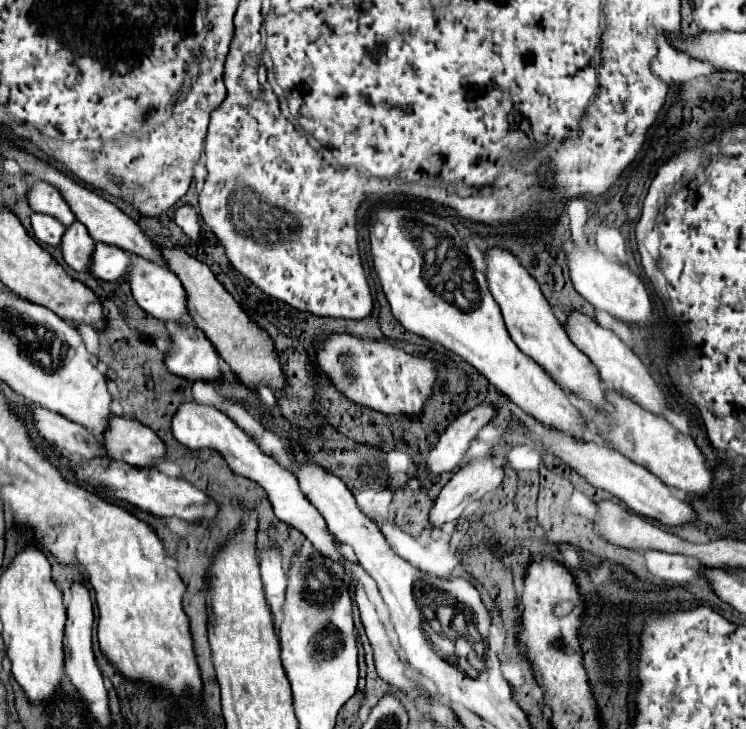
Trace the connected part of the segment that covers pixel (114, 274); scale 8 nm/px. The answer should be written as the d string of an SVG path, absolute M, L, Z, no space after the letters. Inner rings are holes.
M97 242L93 260L91 260L91 272L105 282L117 282L123 274L129 272L131 258L125 254L125 250Z

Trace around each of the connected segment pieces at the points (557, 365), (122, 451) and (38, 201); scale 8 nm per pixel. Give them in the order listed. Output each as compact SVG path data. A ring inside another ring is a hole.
M493 248L487 254L487 280L489 290L501 308L505 326L513 342L519 346L519 350L525 352L529 358L533 358L561 388L565 388L575 398L587 400L589 404L593 404L593 408L609 408L605 404L605 388L597 368L567 338L565 326L555 318L549 302L541 294L539 284L535 282L535 278L527 274L527 270L519 264L519 260L511 252Z
M111 416L103 444L113 460L137 464L137 468L157 468L157 462L167 458L165 444L151 428L119 416Z
M35 182L31 186L29 204L31 204L33 212L55 216L63 226L69 226L69 224L75 222L75 214L71 212L69 204L61 196L61 192L55 186L51 186L49 182L45 182L45 184L43 182Z

